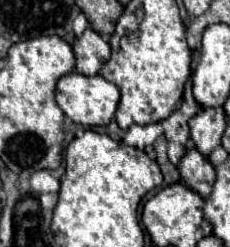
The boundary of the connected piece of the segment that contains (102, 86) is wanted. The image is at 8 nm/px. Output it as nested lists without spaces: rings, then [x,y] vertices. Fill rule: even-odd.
[[[73,71],[73,73],[63,75],[57,81],[55,97],[57,97],[57,105],[73,123],[95,127],[95,125],[107,125],[113,119],[117,103],[119,103],[119,89],[115,83],[105,81],[101,75],[87,77],[87,75],[79,75],[77,71]]]

